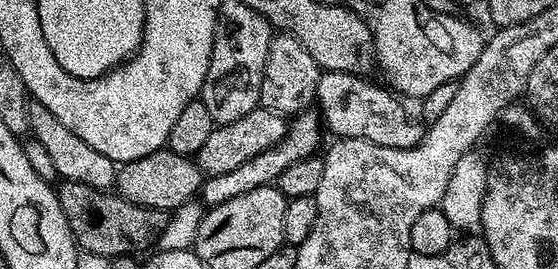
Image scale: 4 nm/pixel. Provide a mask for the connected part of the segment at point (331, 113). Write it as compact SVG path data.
M323 71L318 77L316 108L325 127L344 140L360 138L376 142L376 146L415 148L424 135L423 121L416 116L414 120L413 114L401 104L403 101L389 87L381 86L357 72Z

